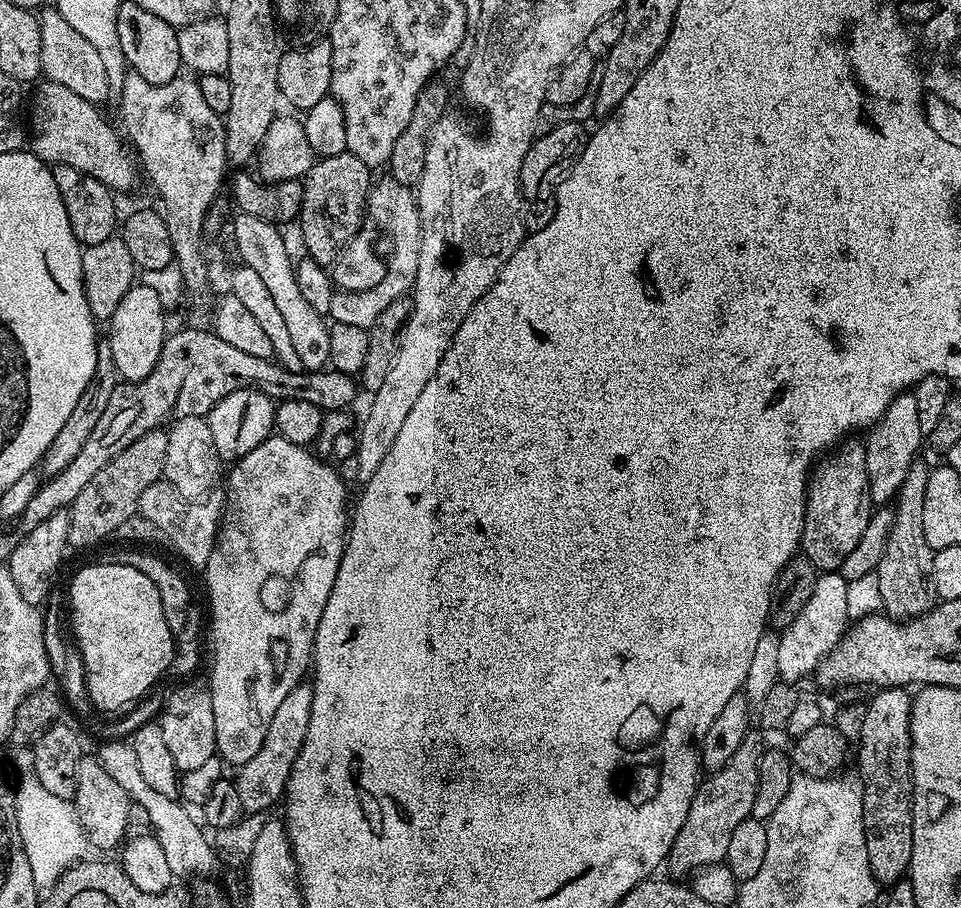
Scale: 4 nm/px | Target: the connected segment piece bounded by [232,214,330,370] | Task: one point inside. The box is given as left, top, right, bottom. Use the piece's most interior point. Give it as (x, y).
(261, 246)

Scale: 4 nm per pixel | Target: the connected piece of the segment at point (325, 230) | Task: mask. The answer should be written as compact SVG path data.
M343 152L317 159L311 170L302 178L301 206L298 217L300 224L300 236L304 239L304 248L307 259L318 262L325 266L335 264L338 254L361 231L363 220L366 220L366 209L368 207L368 194L374 183L373 173L368 164L362 162L362 158L354 158L354 154Z

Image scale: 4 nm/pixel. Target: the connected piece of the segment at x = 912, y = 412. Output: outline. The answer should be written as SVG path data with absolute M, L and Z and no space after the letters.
M901 394L886 406L882 418L872 425L863 441L866 450L866 478L873 505L888 506L895 501L910 466L917 463L922 433L918 426L918 402L915 395Z

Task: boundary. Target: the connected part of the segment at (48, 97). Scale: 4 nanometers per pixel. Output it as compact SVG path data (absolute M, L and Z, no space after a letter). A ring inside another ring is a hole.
M45 79L35 85L36 93L32 96L32 124L30 120L30 150L37 158L49 166L61 164L74 166L74 170L82 170L90 178L98 178L113 193L128 192L136 184L138 164L130 151L129 145L122 139L121 133L108 125L106 117L100 113L97 105L91 104L86 98L74 94L67 86L58 86L58 82Z

